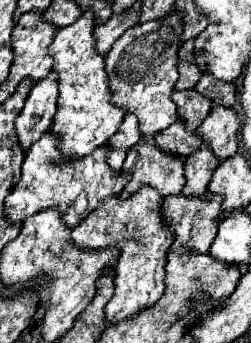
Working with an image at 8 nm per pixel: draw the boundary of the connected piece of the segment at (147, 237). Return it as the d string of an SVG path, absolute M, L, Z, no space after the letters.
M144 186L138 190L138 194L132 194L130 198L110 196L98 210L90 212L74 230L72 240L80 248L110 248L114 244L120 246L120 258L116 266L116 292L106 306L106 320L108 322L120 322L132 314L136 314L142 308L152 306L162 294L164 294L164 280L166 280L166 254L170 248L170 230L166 230L166 222L162 222L162 198L158 198L158 190L150 190Z

